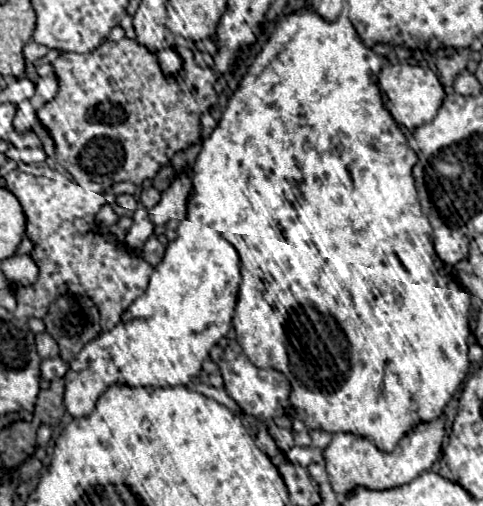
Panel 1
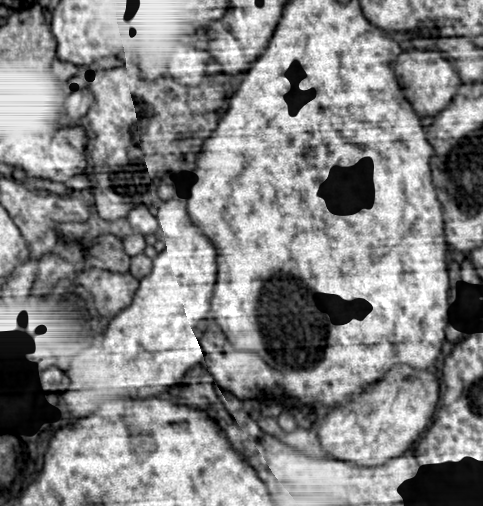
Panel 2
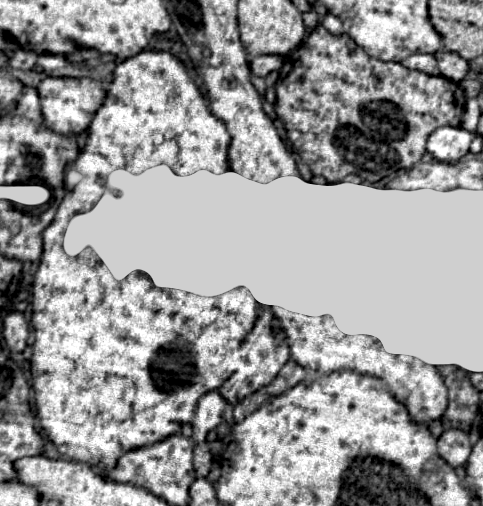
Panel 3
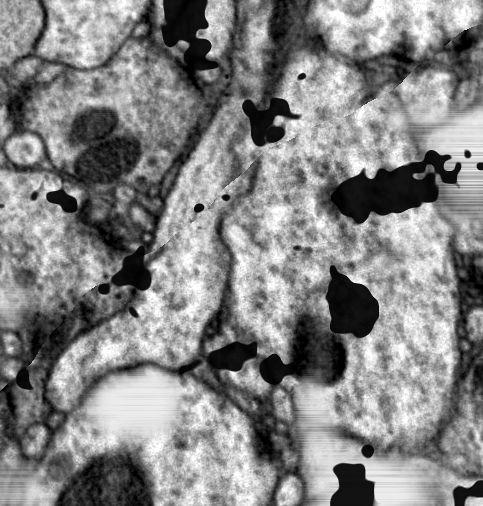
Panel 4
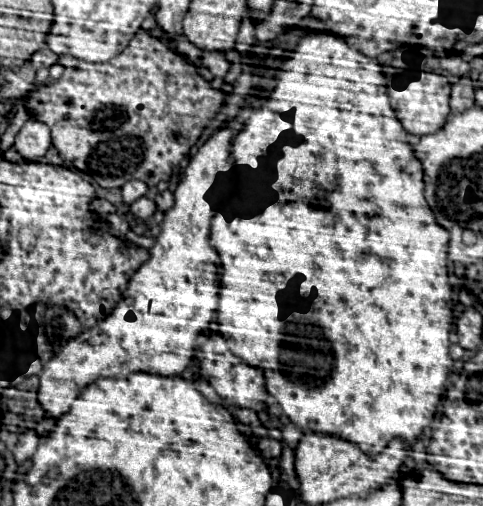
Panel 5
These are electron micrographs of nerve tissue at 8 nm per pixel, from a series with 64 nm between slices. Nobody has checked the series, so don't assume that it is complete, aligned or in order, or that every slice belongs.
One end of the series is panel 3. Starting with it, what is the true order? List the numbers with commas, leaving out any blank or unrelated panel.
3, 4, 5, 1, 2

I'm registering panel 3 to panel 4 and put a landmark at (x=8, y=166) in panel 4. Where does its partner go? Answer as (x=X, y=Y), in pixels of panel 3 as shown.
(x=465, y=159)

